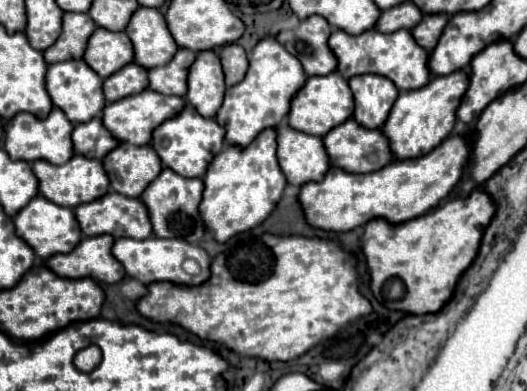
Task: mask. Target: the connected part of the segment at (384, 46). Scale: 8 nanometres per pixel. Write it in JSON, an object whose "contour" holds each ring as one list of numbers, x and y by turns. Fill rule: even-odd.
{"contour":[[372,28,358,36,346,34,344,30,336,30,332,32,328,44,338,58,338,74,346,80,356,74,380,74,390,78,398,86,398,90,414,90,426,86,432,78,432,72,428,68,430,52,422,50,422,46,414,42,414,36,408,30,382,34,376,28]]}

